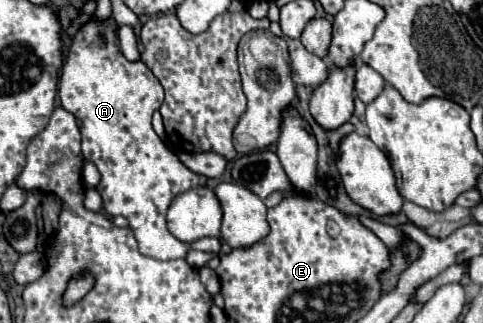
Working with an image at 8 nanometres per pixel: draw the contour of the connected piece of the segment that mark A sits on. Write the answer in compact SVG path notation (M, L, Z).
M91 19L73 37L73 45L69 49L69 55L67 55L67 61L63 65L63 73L59 79L59 97L61 97L61 105L79 119L85 159L93 161L101 173L101 181L97 185L97 191L103 197L105 211L113 217L115 215L127 217L129 227L133 229L135 239L139 243L139 251L143 255L159 259L159 261L169 261L169 259L185 257L189 249L207 251L207 253L215 253L215 255L221 251L219 237L207 237L203 241L195 241L195 243L185 245L167 231L165 213L167 213L171 199L187 189L205 185L207 179L203 175L197 175L191 169L187 169L179 161L179 157L173 151L169 151L165 147L165 143L157 137L157 133L153 131L151 115L163 103L163 87L143 61L131 63L123 57L119 41L117 41L117 25L113 19L107 19L107 21L93 21Z

